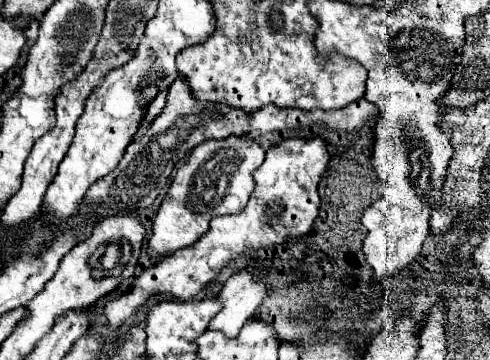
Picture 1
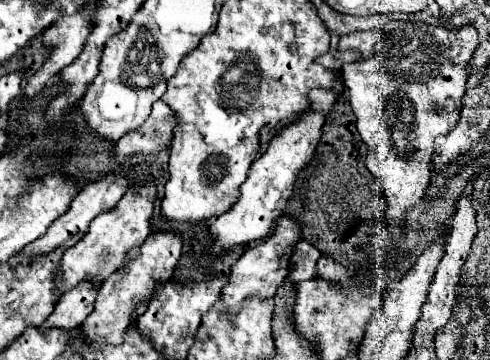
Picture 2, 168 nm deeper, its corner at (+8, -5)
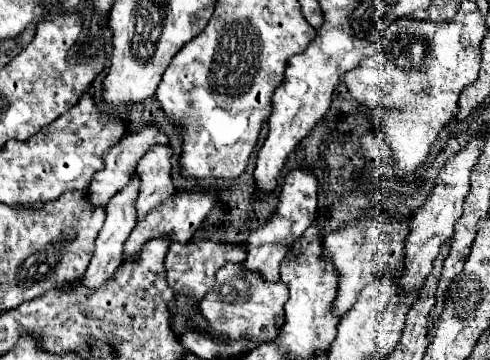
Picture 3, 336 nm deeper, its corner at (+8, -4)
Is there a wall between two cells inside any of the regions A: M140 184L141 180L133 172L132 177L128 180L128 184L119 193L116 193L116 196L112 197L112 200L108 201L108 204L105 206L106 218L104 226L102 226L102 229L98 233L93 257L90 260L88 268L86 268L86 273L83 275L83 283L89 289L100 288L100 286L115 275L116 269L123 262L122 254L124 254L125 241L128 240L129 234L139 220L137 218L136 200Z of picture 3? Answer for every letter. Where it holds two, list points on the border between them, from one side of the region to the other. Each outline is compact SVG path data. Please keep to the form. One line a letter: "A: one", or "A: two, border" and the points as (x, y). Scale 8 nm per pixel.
A: one

